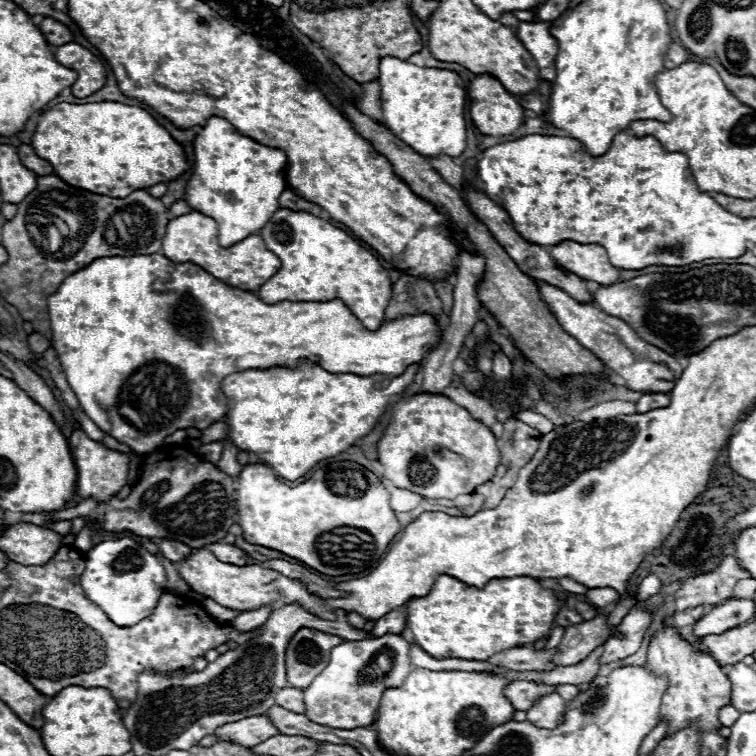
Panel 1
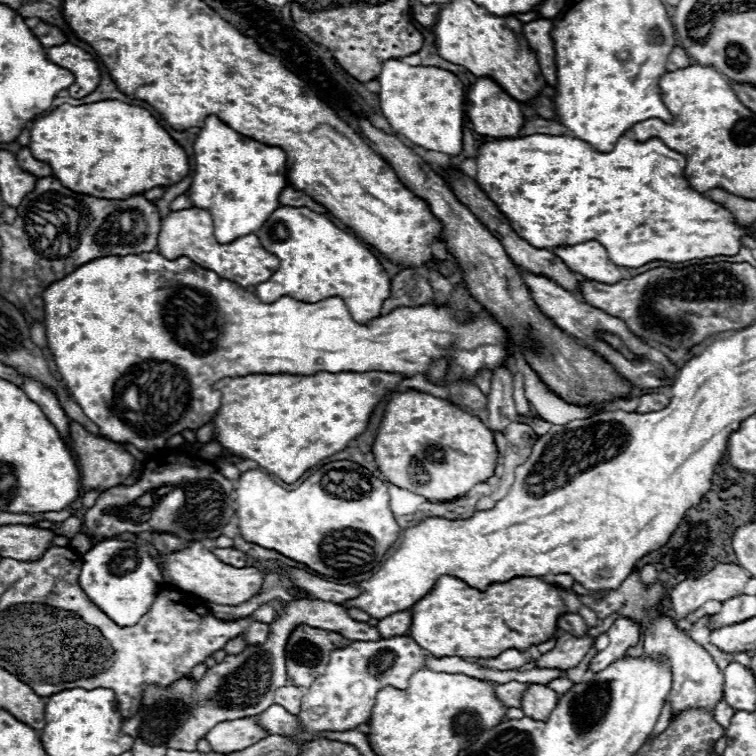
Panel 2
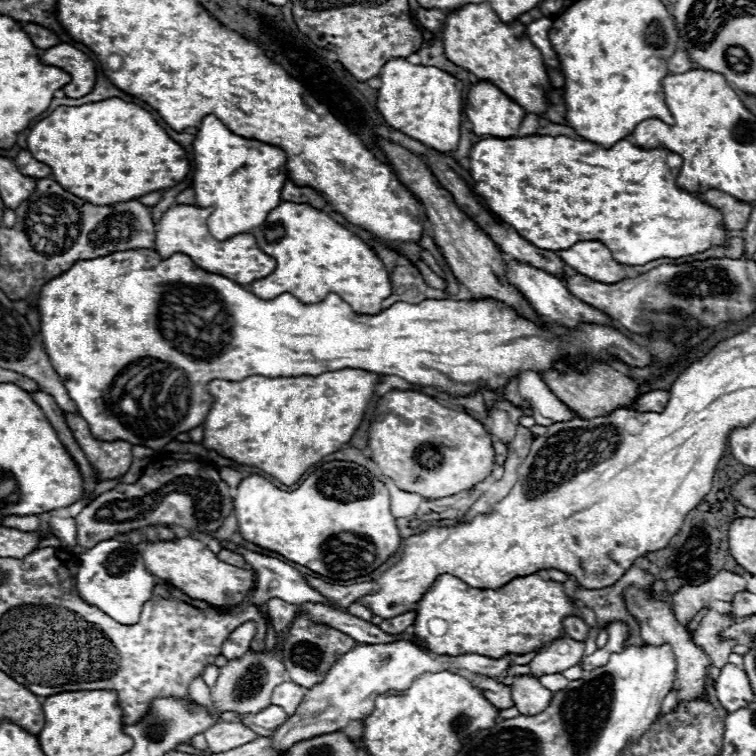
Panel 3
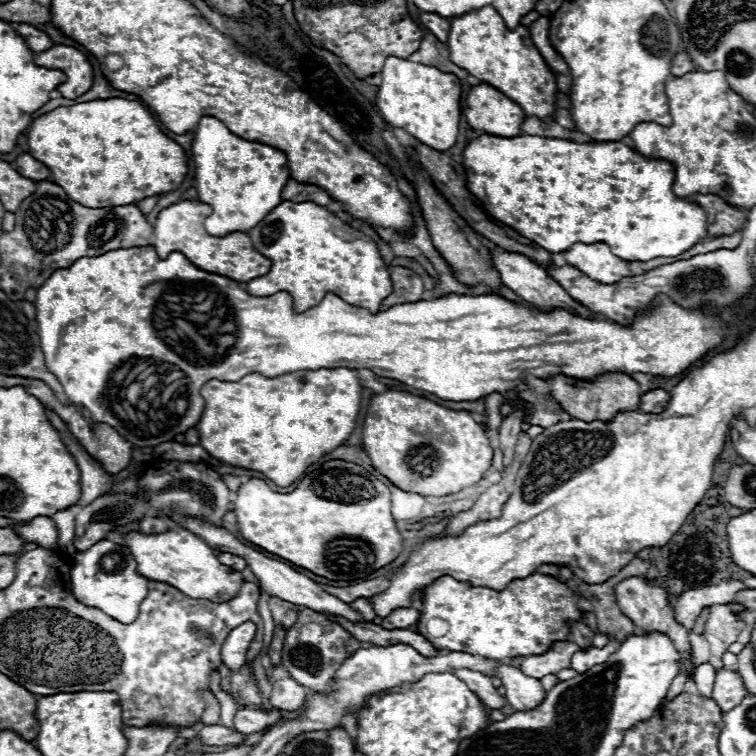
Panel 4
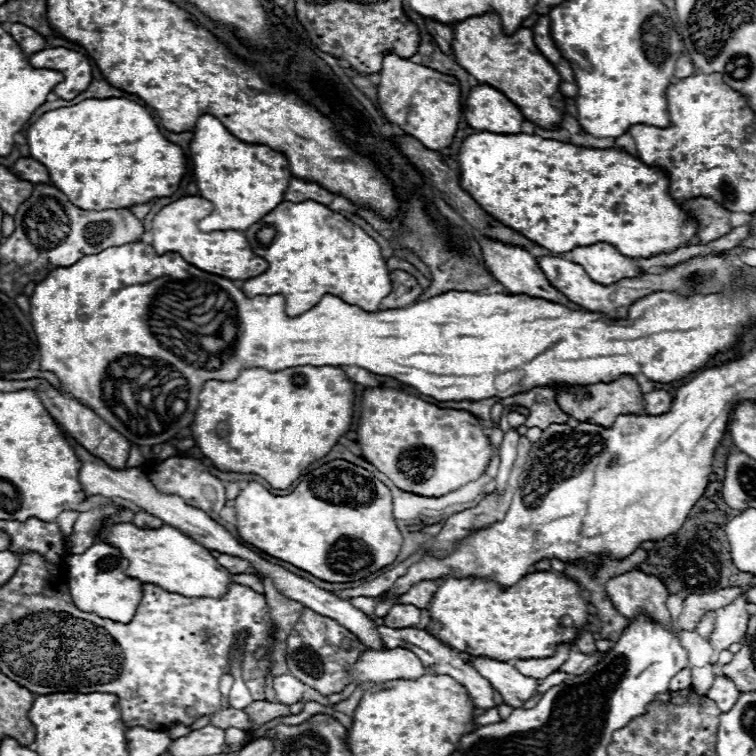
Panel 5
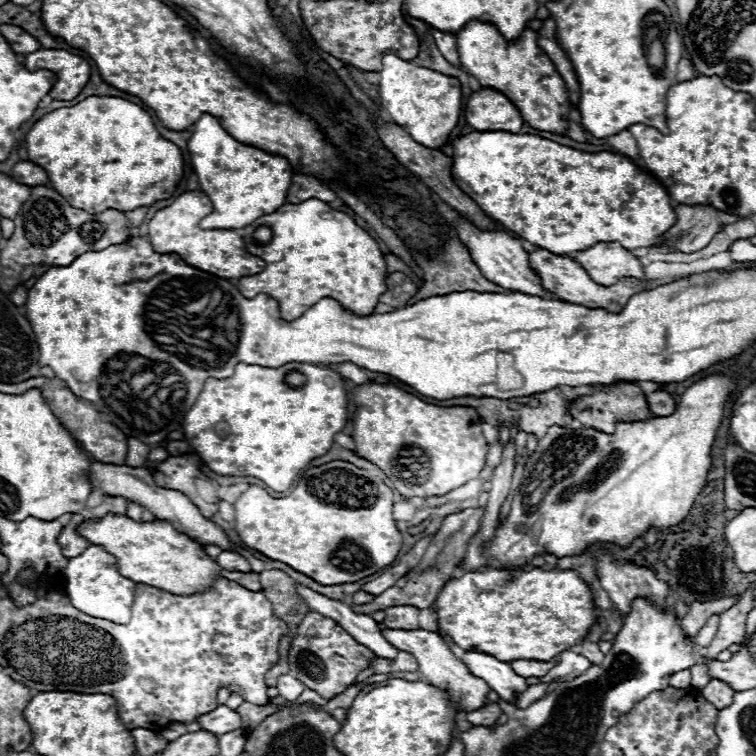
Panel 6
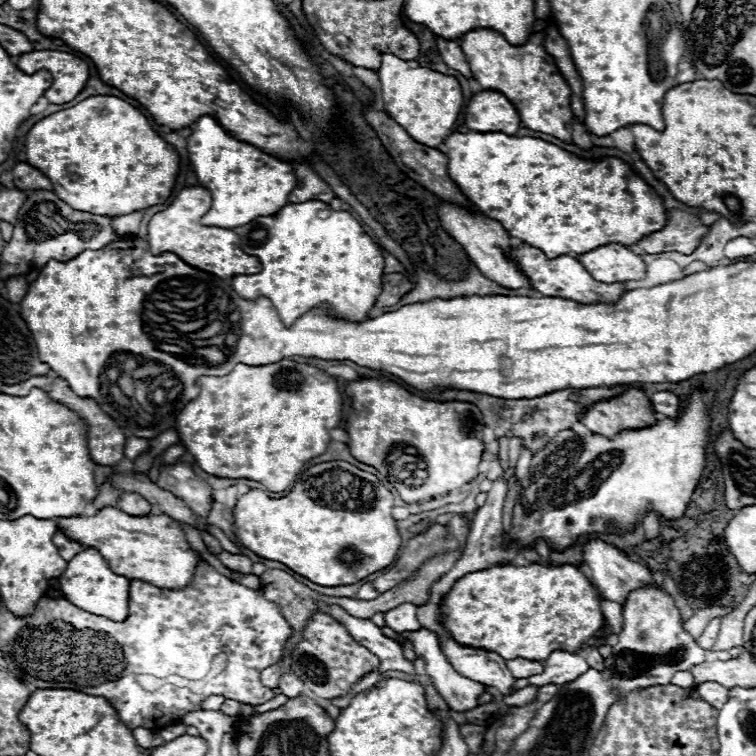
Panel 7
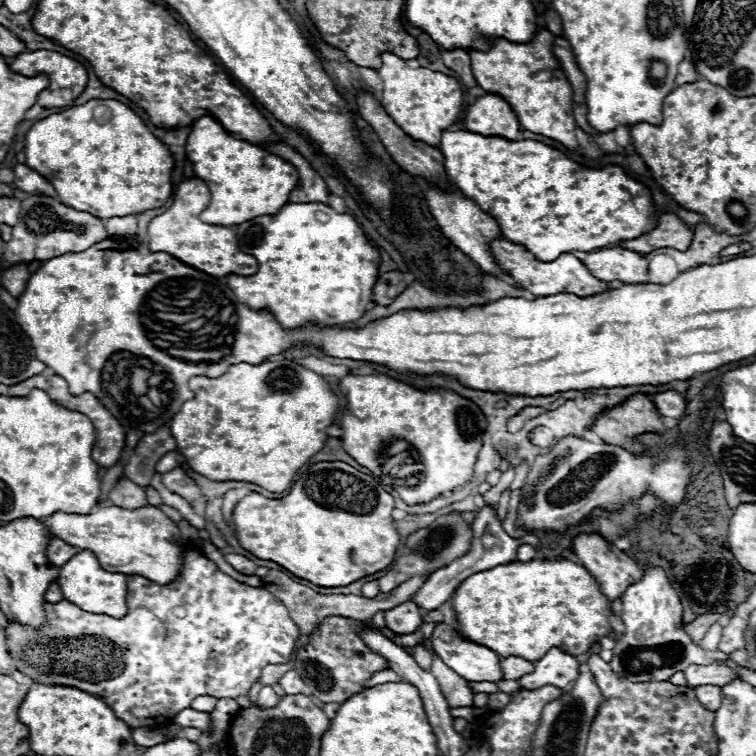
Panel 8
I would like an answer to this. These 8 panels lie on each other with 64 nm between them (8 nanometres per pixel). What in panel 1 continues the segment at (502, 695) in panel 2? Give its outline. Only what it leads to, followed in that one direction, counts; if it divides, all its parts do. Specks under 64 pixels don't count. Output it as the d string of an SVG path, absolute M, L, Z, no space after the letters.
M516 680L504 690L504 694L514 704L516 710L528 710L534 706L536 700L540 700L542 696L552 694L552 692L556 692L556 686L536 684L536 682L528 682L528 680Z

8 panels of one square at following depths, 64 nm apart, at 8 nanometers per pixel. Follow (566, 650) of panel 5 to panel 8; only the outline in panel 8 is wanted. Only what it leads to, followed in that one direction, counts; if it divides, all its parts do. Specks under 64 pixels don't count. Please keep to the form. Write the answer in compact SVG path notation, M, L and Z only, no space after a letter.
M520 656L502 658L502 660L500 660L500 666L502 666L502 672L504 672L504 678L506 678L506 680L518 680L520 676L530 674L530 672L534 670L534 662L524 660L524 658L520 658Z

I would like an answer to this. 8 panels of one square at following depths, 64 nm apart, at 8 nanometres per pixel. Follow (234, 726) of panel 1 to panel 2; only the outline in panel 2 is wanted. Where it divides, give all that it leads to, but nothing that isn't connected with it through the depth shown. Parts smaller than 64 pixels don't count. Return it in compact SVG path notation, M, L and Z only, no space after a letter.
M240 718L216 724L206 734L206 740L216 752L234 752L234 750L244 750L266 736L268 732L258 724L256 718Z

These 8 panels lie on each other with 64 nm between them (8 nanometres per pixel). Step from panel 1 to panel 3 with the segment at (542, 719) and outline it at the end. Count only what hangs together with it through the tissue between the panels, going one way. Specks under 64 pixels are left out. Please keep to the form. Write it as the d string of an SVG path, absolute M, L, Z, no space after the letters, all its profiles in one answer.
M516 676L512 684L512 700L520 714L540 714L548 708L552 692L544 688L536 678Z

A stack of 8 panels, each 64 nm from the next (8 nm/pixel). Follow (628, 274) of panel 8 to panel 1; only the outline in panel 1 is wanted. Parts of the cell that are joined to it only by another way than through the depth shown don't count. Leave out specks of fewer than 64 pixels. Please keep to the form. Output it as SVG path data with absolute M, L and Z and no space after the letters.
M564 240L550 246L548 252L556 260L556 264L560 264L582 280L592 280L606 286L616 282L618 278L618 268L610 264L606 250L598 244L580 244Z

